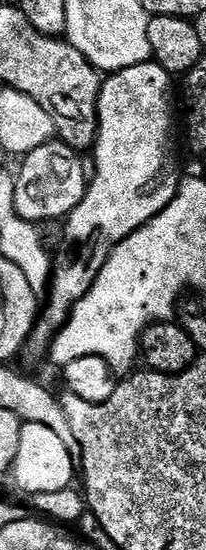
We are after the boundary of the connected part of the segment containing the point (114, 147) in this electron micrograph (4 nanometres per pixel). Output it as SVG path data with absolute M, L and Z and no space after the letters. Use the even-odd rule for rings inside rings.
M147 61L141 65L134 67L126 67L122 71L105 76L100 87L100 98L96 106L98 107L98 131L96 132L96 144L94 146L94 154L96 153L96 174L91 174L88 187L84 190L84 198L78 203L78 207L74 207L74 211L68 214L64 221L64 238L62 243L54 250L56 257L52 261L52 286L48 289L48 306L43 306L42 312L39 314L36 328L32 330L32 336L28 338L26 346L27 352L32 352L34 356L40 357L49 352L52 338L60 332L72 309L82 300L90 291L90 287L94 287L94 283L98 279L98 275L102 271L102 267L106 263L106 259L110 259L110 255L114 251L114 247L118 247L118 243L122 243L134 231L138 231L150 219L154 219L165 209L168 204L175 199L176 192L180 189L182 174L180 174L180 165L176 162L176 145L172 142L172 81L173 74L168 73L157 65L155 61Z

